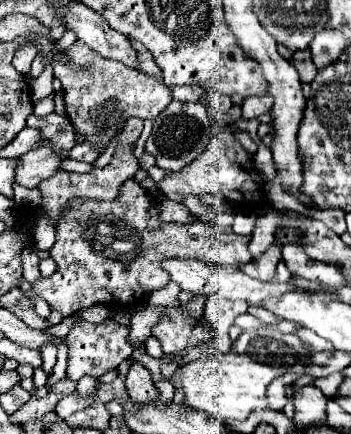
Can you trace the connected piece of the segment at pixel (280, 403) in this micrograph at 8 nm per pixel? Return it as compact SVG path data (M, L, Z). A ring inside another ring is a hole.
M283 376L283 378L277 378L277 380L273 380L271 384L269 384L269 392L267 392L267 396L269 396L269 406L267 408L271 408L271 410L283 410L283 406L287 404L287 392L285 392L285 388L287 388L287 378Z

